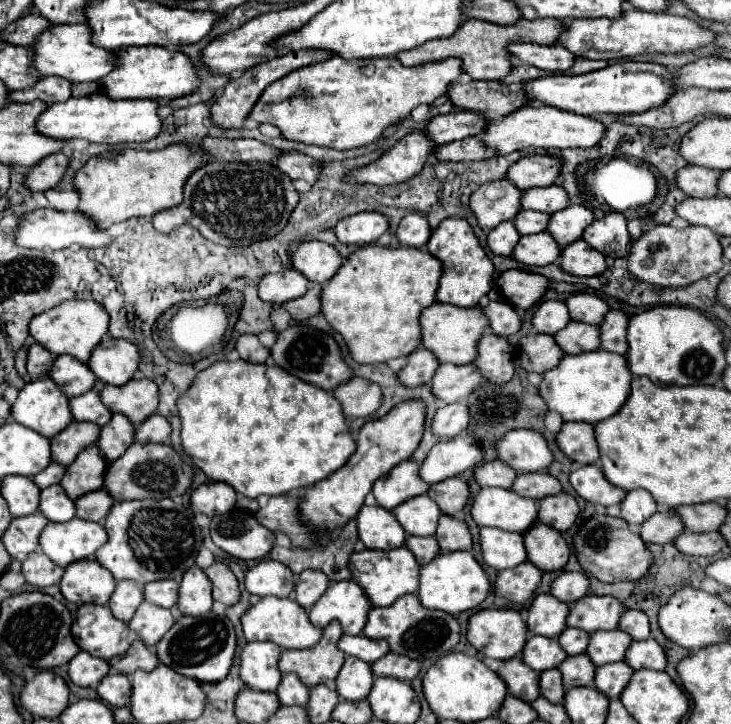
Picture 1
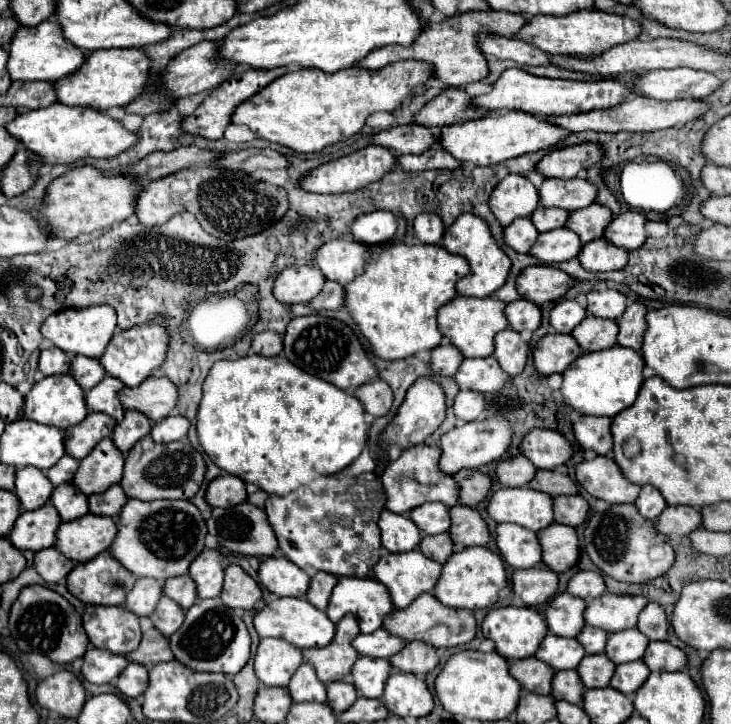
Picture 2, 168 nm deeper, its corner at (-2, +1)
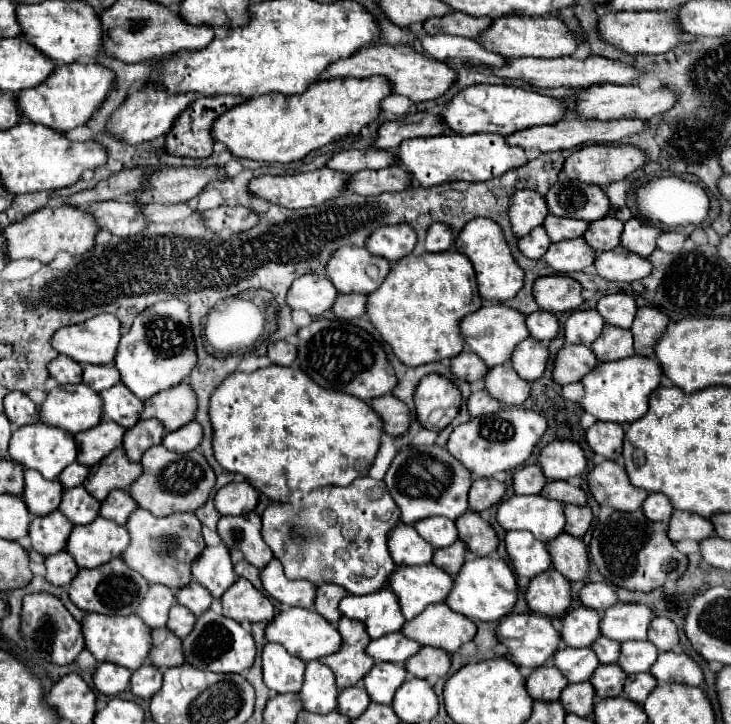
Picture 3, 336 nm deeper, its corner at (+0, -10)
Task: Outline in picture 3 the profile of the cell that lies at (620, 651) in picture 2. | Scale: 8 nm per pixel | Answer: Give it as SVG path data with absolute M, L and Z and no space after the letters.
M631 641L631 643L623 643L621 647L623 647L623 655L619 655L619 665L629 675L649 671L659 657L659 651L651 641Z

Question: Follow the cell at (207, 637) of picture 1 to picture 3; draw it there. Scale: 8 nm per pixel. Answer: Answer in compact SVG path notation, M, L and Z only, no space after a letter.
M207 611L197 619L191 635L183 639L183 653L185 661L197 669L219 671L219 673L243 673L251 669L257 655L257 647L251 633L243 629L241 623L231 621L219 613Z

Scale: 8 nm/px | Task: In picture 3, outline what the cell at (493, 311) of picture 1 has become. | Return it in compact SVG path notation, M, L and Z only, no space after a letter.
M535 311L527 315L527 327L531 337L539 341L551 341L559 335L559 317L549 311Z

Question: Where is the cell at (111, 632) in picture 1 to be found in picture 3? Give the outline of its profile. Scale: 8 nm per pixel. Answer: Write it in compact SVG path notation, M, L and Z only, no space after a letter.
M89 613L81 621L83 625L83 637L89 653L99 661L99 663L117 663L123 665L131 671L139 669L147 659L151 651L151 629L137 617L113 617L113 615L99 615L99 613Z

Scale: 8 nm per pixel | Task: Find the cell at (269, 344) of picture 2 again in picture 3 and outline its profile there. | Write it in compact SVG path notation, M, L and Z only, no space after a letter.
M275 341L267 347L267 357L277 365L293 365L297 359L297 347L287 341Z

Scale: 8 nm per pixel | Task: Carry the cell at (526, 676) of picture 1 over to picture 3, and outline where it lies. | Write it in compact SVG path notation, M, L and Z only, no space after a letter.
M543 665L537 667L527 677L527 691L533 699L543 701L555 701L559 699L561 691L569 685L569 681L563 677L563 673L555 665Z

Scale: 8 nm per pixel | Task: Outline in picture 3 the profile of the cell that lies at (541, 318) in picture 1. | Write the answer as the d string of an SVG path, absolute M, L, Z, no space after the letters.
M575 311L565 321L565 341L591 345L601 335L603 327L605 319L599 315L599 311Z

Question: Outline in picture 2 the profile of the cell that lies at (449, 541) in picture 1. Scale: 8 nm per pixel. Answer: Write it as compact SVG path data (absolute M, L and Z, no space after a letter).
M455 504L449 508L451 528L449 536L457 546L485 546L489 540L489 530L477 510Z

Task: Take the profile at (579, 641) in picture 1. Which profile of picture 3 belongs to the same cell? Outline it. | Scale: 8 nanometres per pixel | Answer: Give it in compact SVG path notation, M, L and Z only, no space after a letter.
M599 637L599 639L593 643L593 651L599 655L599 661L601 661L601 663L617 663L619 653L621 653L621 645L615 643L613 639Z

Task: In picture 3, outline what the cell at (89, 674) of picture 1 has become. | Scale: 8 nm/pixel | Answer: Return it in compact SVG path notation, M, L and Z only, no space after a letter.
M99 663L93 675L95 687L105 695L117 695L129 689L129 681L131 681L131 671L115 663Z

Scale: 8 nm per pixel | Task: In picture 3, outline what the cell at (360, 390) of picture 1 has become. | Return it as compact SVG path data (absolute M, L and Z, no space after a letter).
M383 395L373 399L371 407L385 419L385 431L393 437L401 437L411 427L411 411L409 407L393 395Z

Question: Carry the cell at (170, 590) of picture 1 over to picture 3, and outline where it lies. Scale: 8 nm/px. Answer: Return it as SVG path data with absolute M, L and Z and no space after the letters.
M191 581L187 587L177 591L177 603L179 605L187 605L189 611L193 611L195 615L203 615L211 607L213 597L197 581Z

